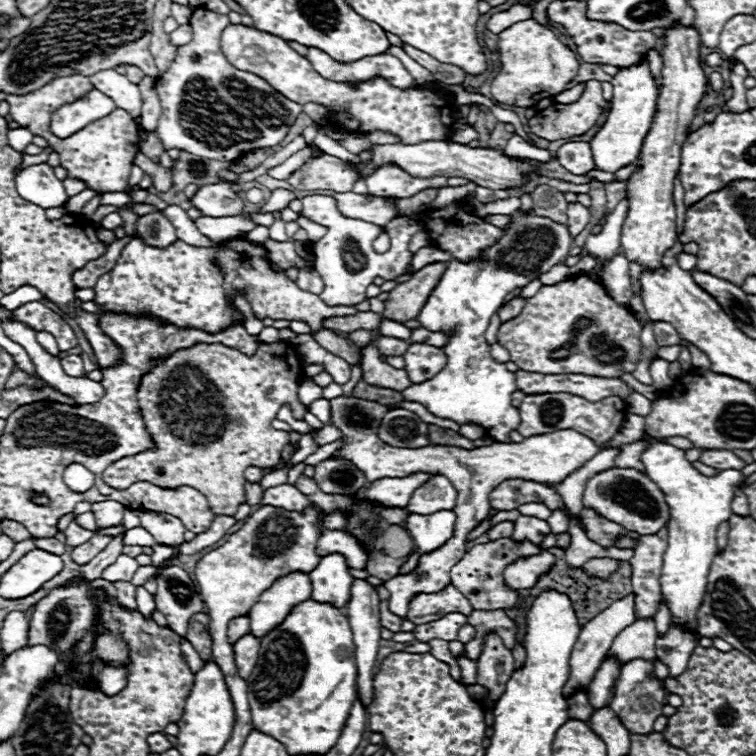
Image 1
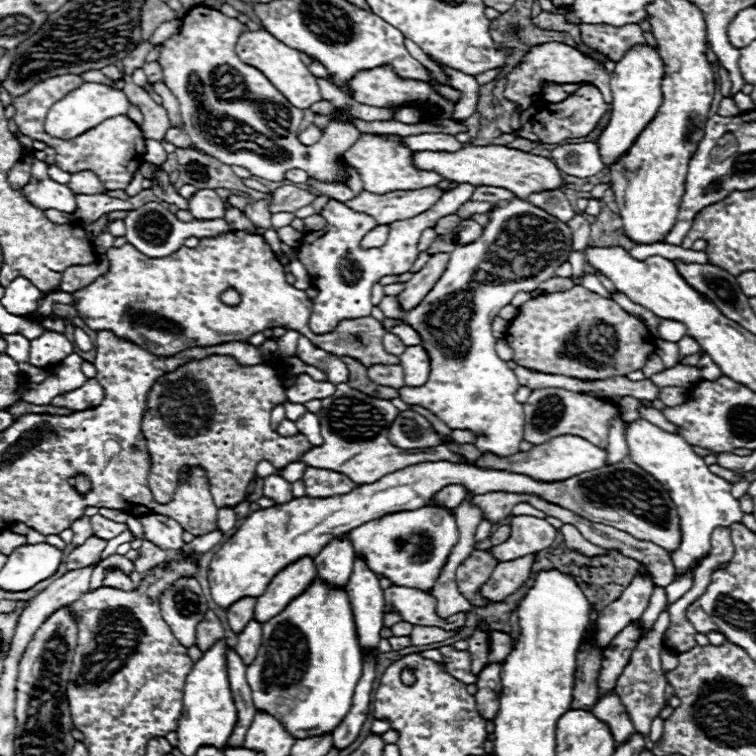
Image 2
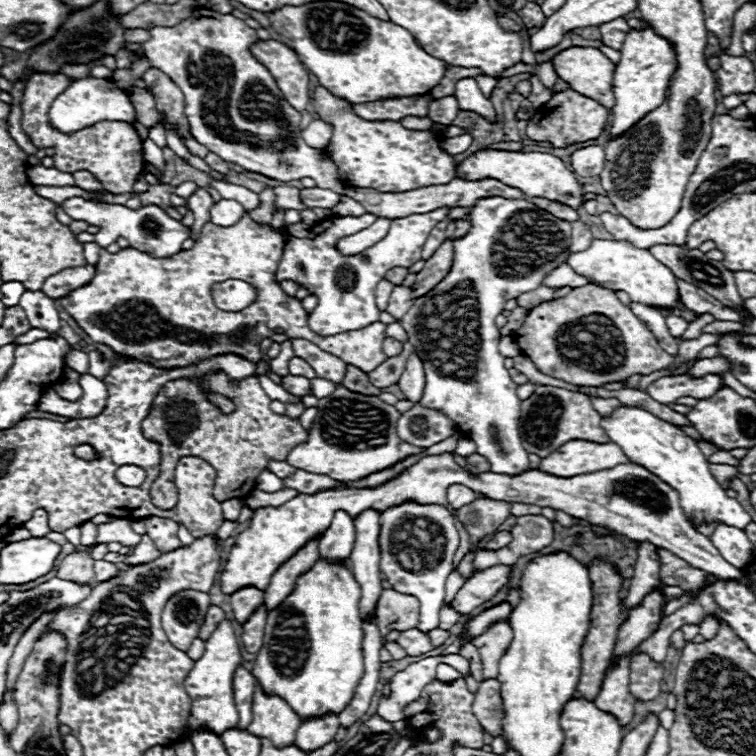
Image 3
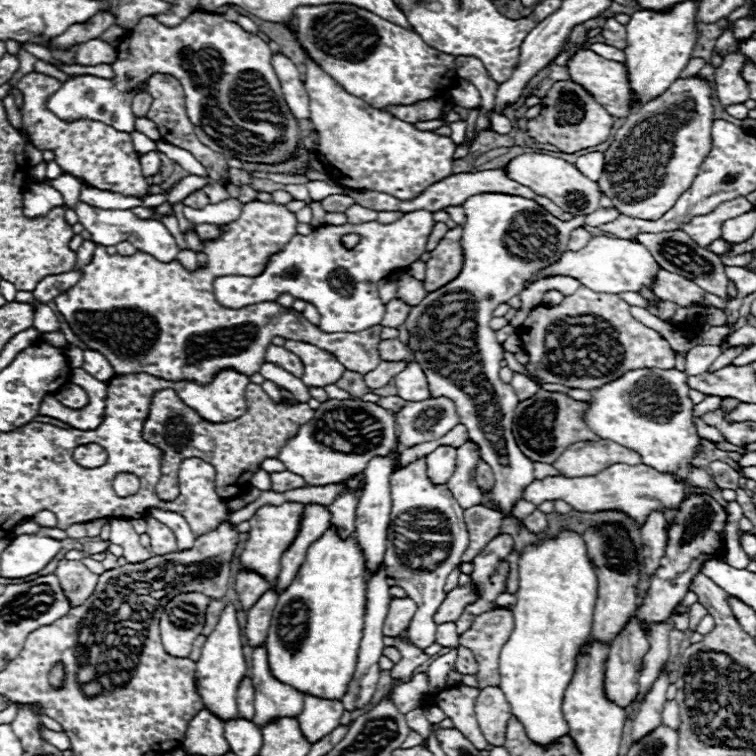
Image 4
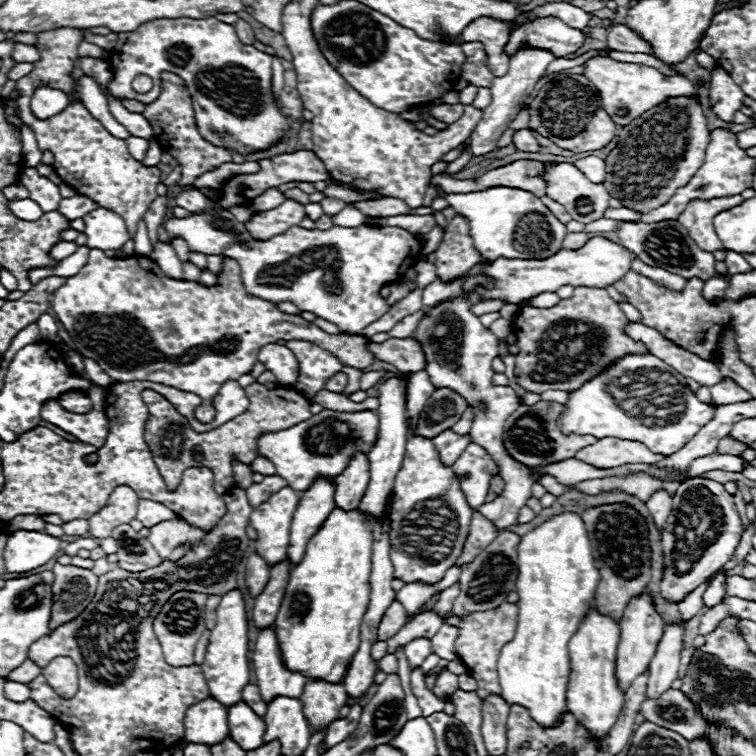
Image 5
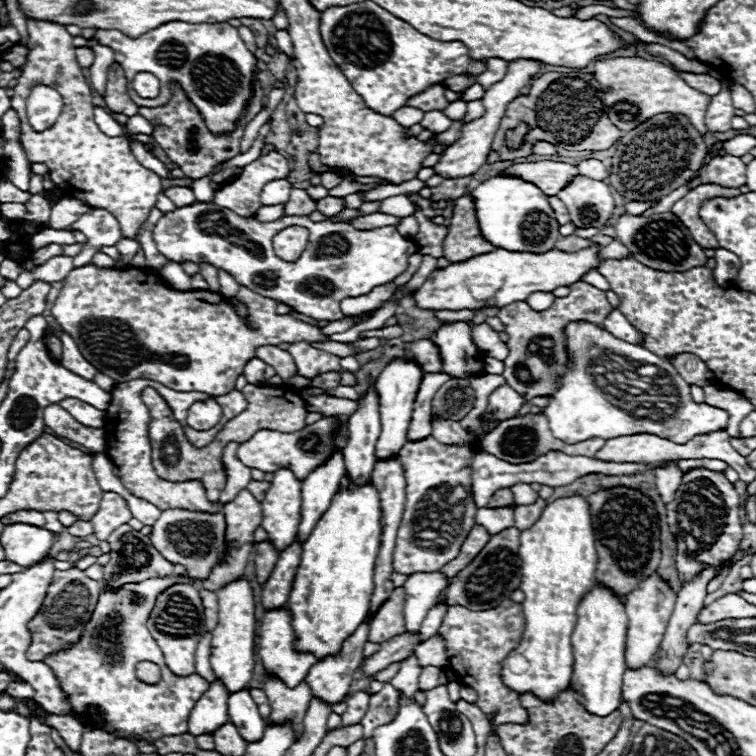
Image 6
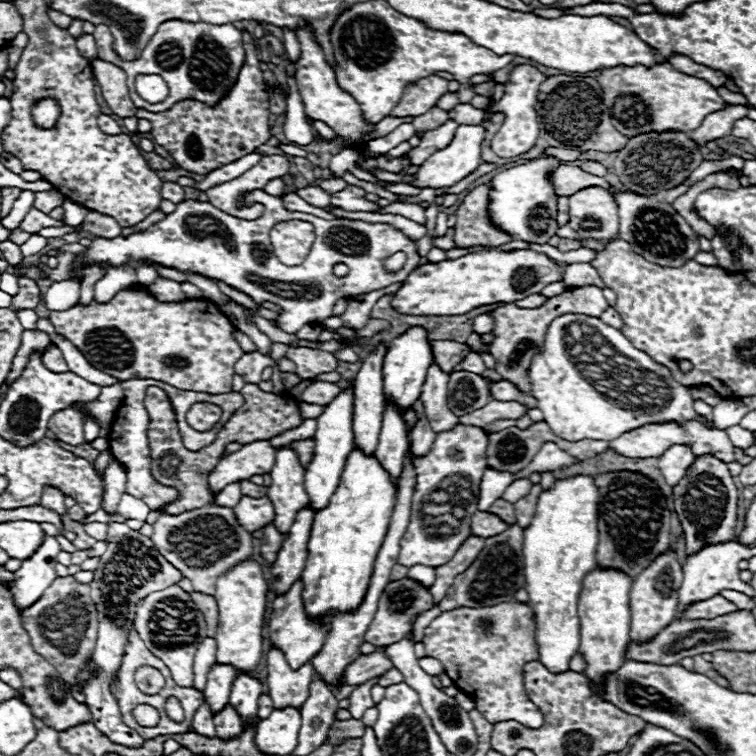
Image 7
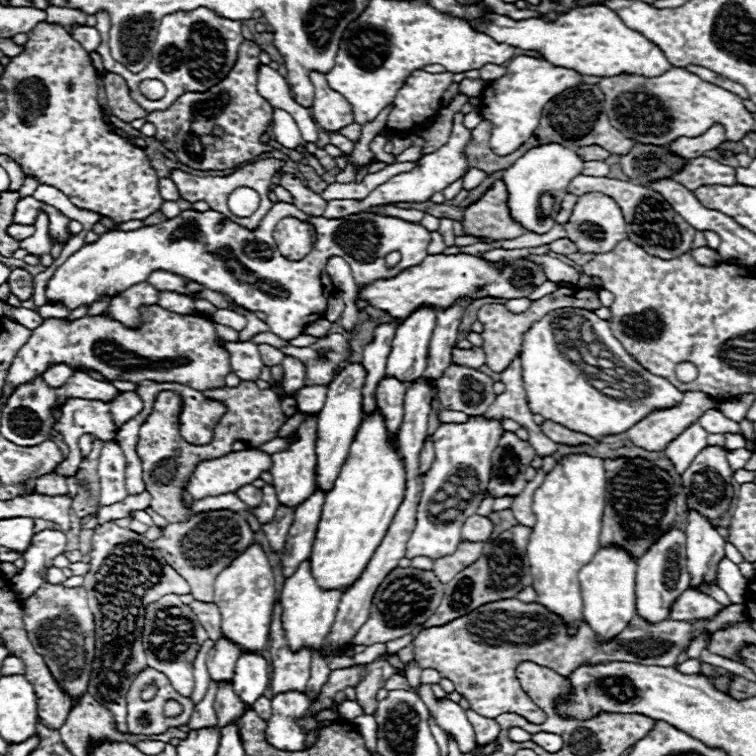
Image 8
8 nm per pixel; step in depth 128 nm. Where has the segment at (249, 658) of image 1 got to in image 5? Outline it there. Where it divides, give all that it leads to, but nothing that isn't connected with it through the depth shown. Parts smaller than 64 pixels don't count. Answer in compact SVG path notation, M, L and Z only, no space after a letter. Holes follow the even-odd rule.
M288 560L278 562L276 566L270 568L270 580L268 580L266 588L262 590L262 594L256 596L254 608L252 608L252 622L258 630L264 630L274 624L282 598L284 598L284 592L286 592L288 576L290 576Z

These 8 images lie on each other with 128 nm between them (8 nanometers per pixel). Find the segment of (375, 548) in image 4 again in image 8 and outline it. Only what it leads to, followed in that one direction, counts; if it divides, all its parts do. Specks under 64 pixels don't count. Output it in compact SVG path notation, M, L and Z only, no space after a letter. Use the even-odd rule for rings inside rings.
M420 308L410 314L392 340L392 352L386 364L386 376L400 382L416 382L424 376L428 360L428 344L436 324L434 308Z

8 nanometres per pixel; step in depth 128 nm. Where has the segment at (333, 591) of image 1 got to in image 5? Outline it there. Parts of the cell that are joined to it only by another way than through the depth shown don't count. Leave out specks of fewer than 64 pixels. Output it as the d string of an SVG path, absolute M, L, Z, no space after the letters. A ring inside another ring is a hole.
M356 454L350 462L350 466L336 478L336 508L352 510L358 508L366 486L370 480L368 472L368 458L364 454Z

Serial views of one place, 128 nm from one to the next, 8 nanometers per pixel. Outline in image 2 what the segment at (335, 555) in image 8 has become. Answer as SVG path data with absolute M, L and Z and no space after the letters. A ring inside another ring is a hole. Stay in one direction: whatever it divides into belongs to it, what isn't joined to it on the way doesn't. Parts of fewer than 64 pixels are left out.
M318 578L278 616L262 624L258 656L246 670L254 706L276 716L296 740L332 734L352 706L360 676L362 656L358 664L358 638L348 596L344 590L326 588Z

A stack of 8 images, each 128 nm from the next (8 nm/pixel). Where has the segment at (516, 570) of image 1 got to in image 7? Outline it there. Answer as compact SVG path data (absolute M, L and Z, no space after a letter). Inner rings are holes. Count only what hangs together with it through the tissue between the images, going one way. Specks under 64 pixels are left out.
M378 648L372 654L362 654L356 662L352 662L342 678L342 684L364 684L372 678L382 676L386 670L392 668L392 662L386 658L384 648Z

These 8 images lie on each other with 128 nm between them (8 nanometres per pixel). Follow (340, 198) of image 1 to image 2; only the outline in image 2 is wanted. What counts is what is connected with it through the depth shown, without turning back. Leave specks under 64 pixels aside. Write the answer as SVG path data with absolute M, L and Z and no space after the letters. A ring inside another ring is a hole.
M422 188L422 190L398 190L388 194L372 194L360 192L358 196L345 203L356 212L370 214L378 224L390 224L396 220L414 218L420 212L428 210L444 190Z

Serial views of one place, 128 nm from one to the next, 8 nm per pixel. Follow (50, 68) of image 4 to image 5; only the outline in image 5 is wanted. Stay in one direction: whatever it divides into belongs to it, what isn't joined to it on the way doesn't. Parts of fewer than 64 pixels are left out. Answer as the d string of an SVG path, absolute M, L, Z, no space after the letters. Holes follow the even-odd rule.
M17 63L11 68L8 74L8 79L18 80L23 76L27 75L28 73L30 73L32 69L33 69L32 63Z

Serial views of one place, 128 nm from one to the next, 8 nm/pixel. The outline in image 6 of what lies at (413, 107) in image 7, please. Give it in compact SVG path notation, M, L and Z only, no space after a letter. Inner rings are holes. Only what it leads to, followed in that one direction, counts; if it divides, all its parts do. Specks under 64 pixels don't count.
M436 84L436 86L428 88L426 92L422 92L418 96L412 96L412 100L408 100L408 106L420 108L424 112L444 110L448 106L448 100L444 98L444 86L442 84Z

